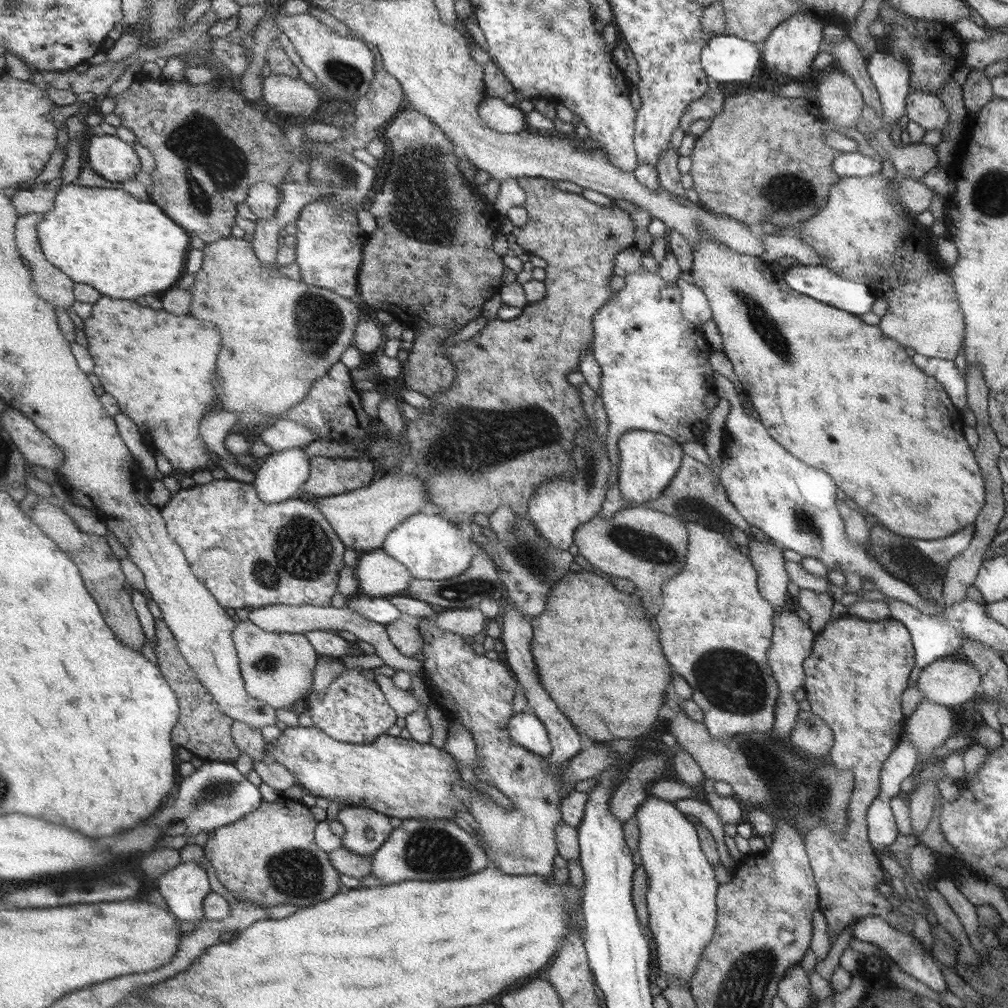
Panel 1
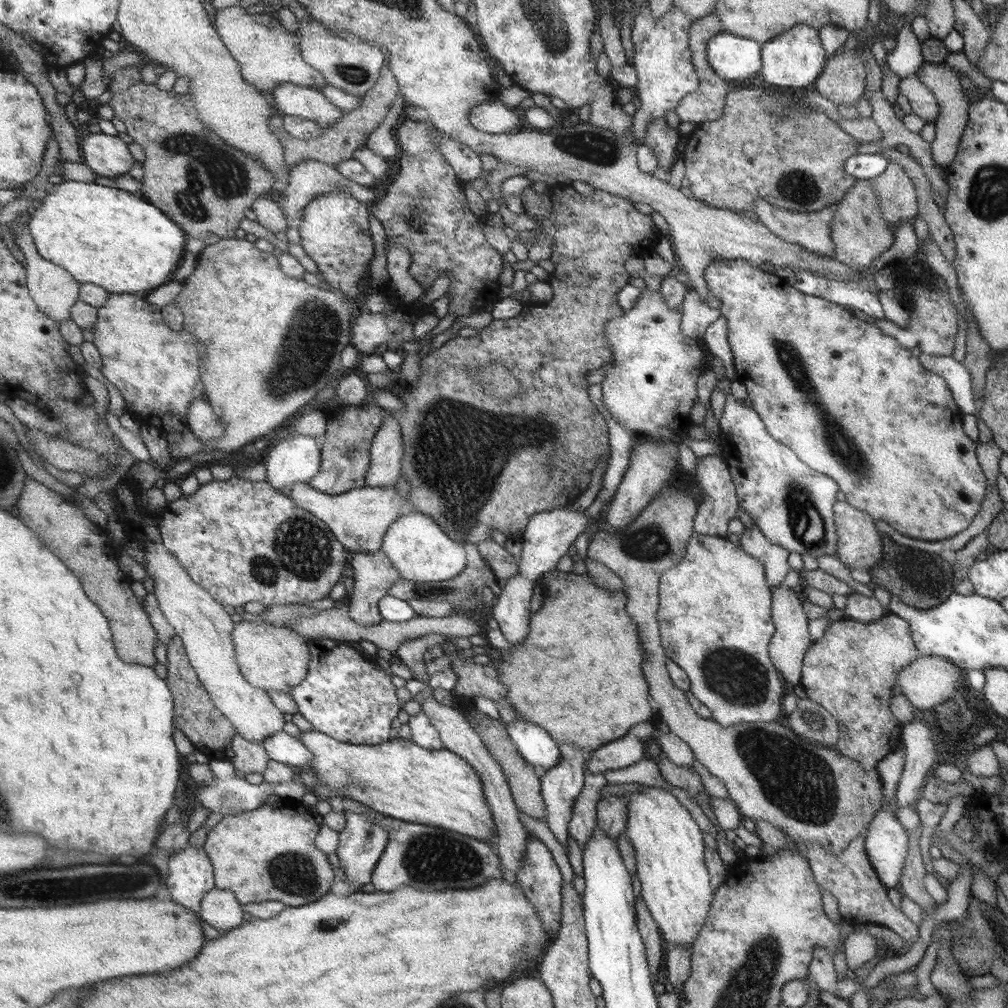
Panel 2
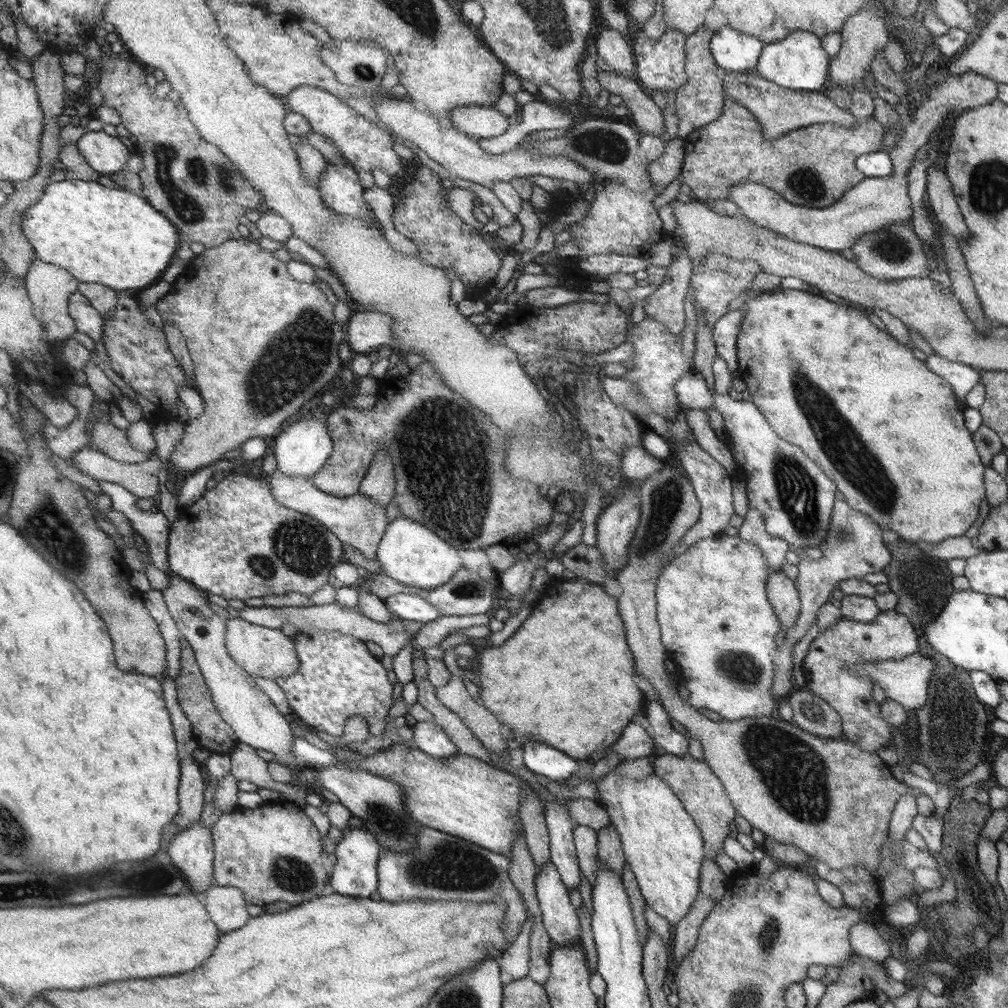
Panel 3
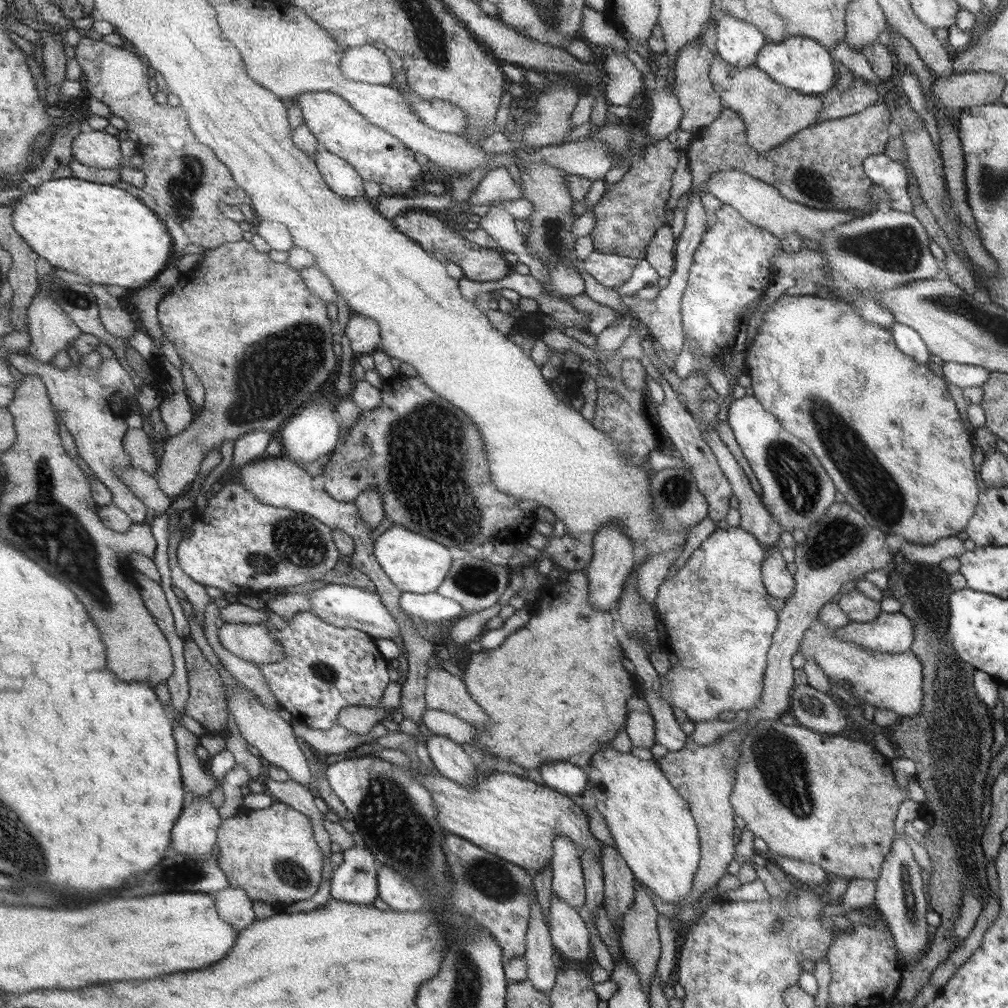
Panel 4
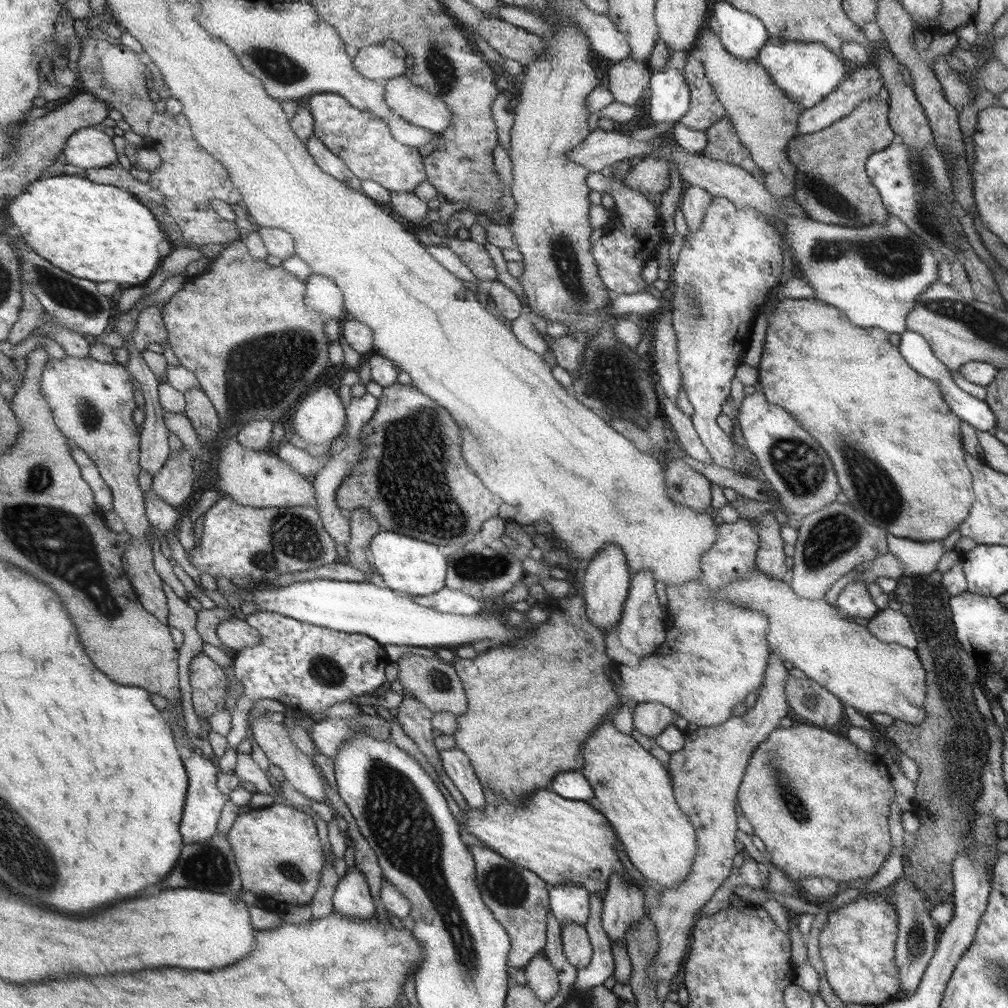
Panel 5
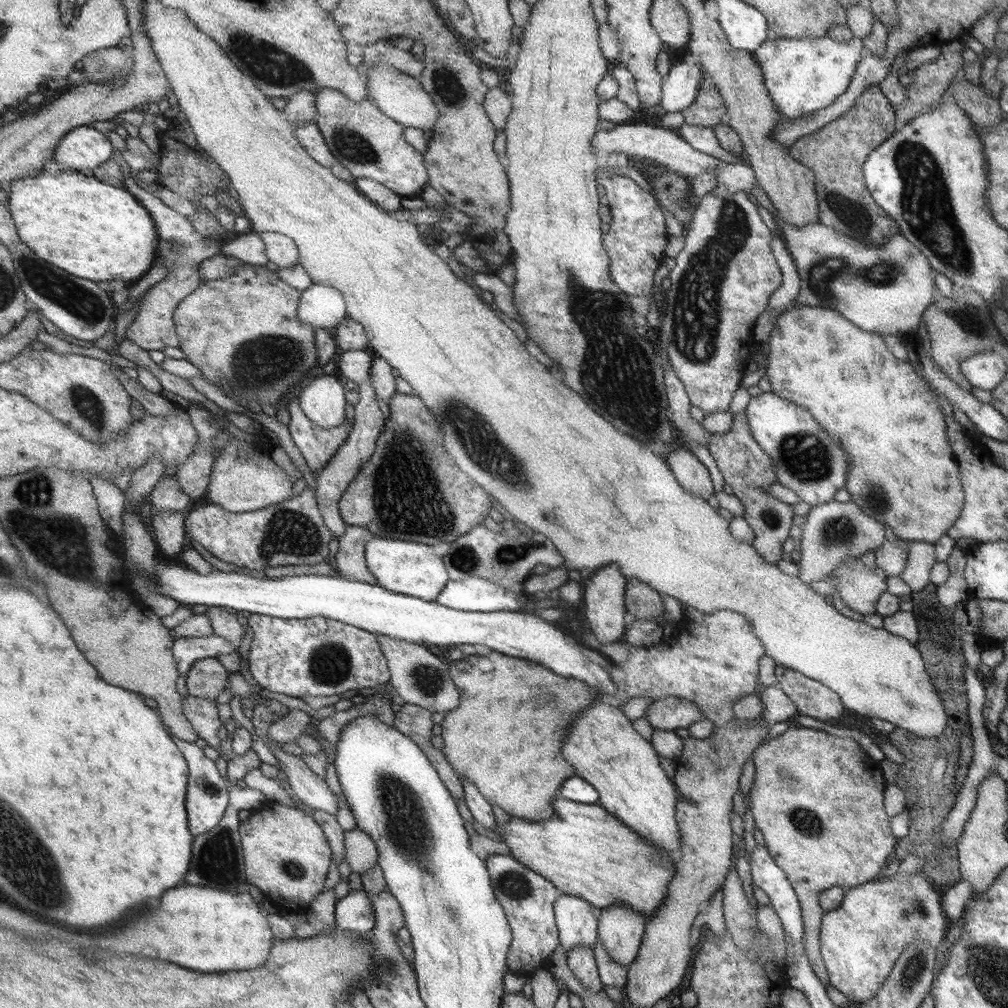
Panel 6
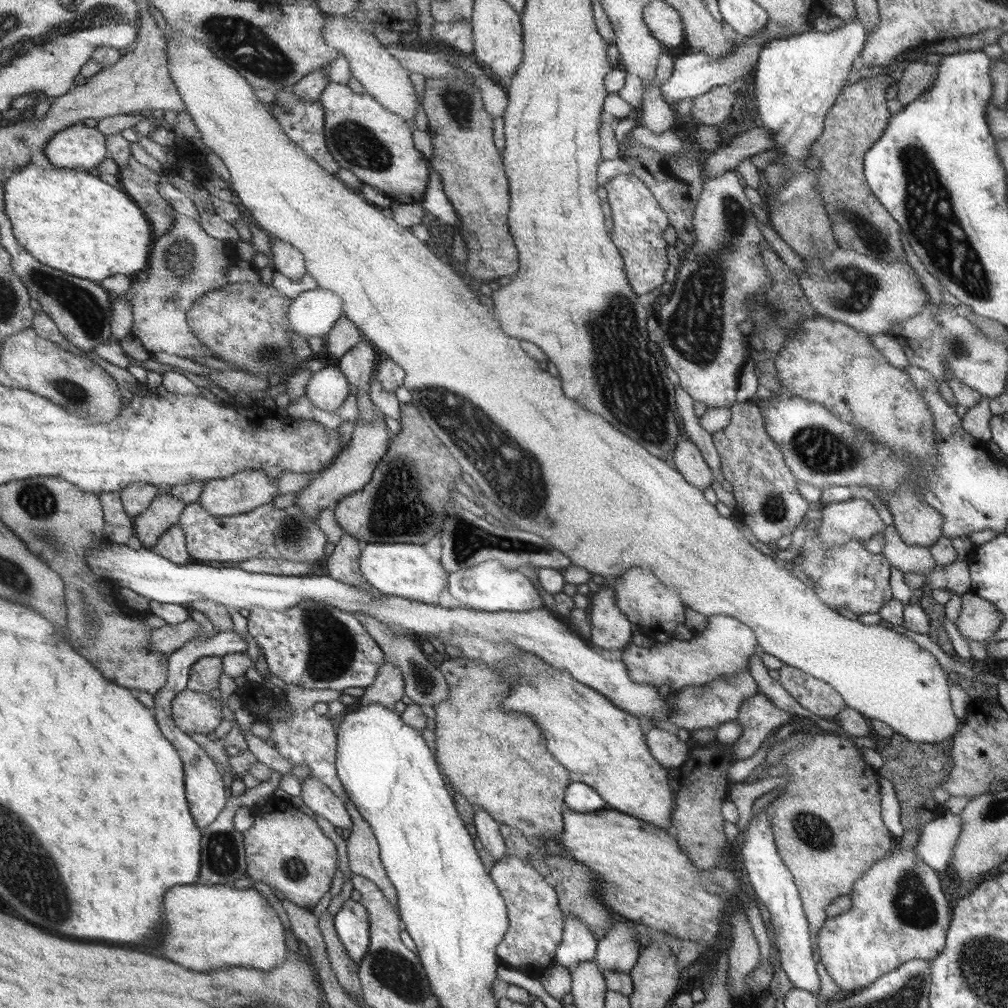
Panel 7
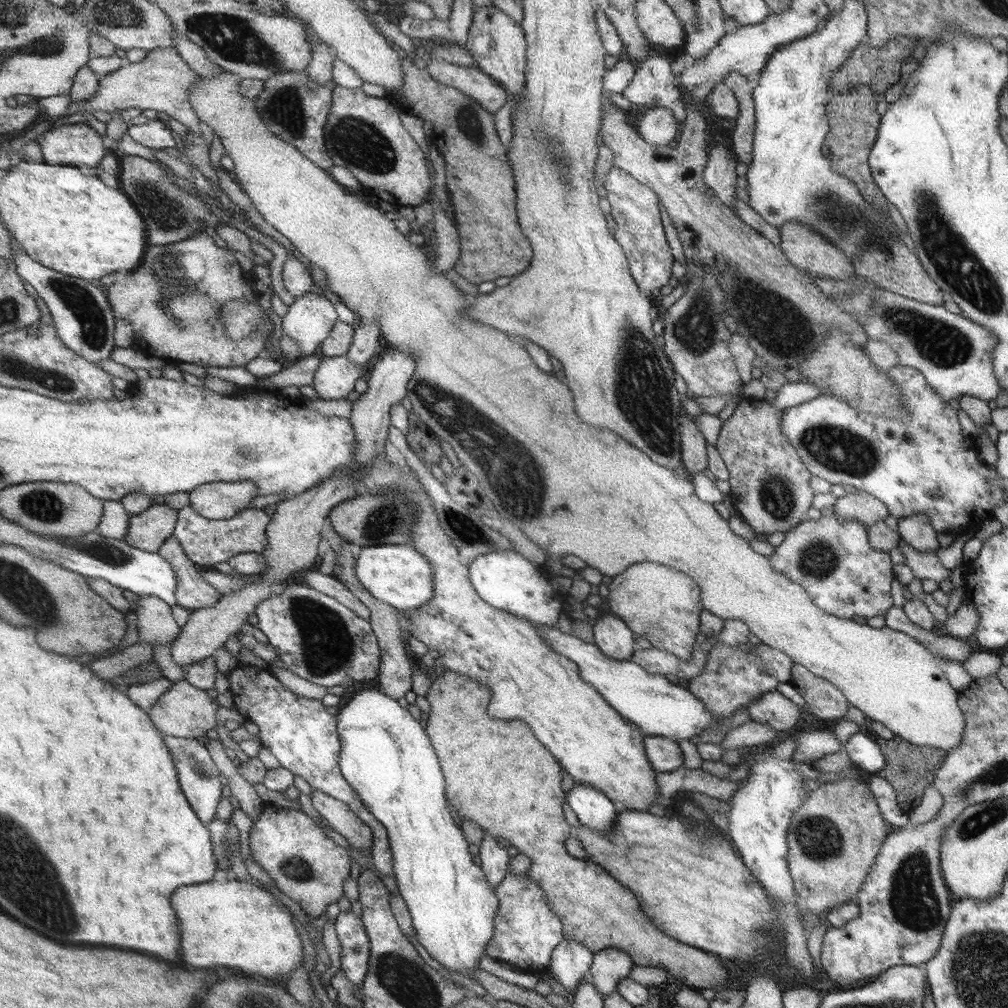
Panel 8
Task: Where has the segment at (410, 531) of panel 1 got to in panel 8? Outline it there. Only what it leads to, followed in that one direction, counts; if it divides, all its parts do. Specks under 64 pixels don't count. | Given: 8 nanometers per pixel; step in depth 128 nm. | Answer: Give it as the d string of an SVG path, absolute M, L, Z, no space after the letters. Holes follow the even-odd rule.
M381 544L361 547L354 560L354 572L361 586L377 600L409 613L433 598L435 580L427 558L410 544Z

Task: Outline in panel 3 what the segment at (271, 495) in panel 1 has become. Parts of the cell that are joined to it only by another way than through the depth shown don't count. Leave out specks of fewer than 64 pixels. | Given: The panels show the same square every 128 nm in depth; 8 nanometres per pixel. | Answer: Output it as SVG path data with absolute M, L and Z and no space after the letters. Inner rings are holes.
M293 419L278 436L269 440L279 470L284 476L312 478L327 463L333 446L328 429L320 419L297 421Z

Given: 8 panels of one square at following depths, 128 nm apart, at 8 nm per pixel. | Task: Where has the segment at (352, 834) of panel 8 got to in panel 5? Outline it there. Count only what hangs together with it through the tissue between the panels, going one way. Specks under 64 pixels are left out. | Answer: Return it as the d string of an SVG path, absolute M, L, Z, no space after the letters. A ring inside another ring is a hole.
M258 716L249 721L247 726L249 726L251 730L255 743L257 743L257 746L264 752L269 763L281 769L285 781L289 782L299 794L303 794L305 798L309 798L309 800L313 802L323 803L327 801L325 796L326 791L323 789L324 786L320 776L315 771L312 759L301 753L301 751L291 743L283 723L274 723L263 716Z

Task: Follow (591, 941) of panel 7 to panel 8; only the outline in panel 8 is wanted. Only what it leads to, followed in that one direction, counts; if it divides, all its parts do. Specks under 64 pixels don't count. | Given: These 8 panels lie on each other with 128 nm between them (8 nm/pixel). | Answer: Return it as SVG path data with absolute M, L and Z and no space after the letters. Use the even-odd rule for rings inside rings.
M564 940L552 953L546 970L567 994L575 994L577 984L587 977L592 966L593 952L577 941Z

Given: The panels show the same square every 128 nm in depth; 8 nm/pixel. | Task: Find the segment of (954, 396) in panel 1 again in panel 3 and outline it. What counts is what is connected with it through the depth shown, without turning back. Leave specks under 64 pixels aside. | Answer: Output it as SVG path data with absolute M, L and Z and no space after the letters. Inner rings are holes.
M935 353L927 355L924 362L929 364L929 368L933 368L933 372L937 372L937 376L944 377L948 381L957 395L957 400L961 400L961 404L966 406L967 393L980 382L980 373L969 365L947 360Z

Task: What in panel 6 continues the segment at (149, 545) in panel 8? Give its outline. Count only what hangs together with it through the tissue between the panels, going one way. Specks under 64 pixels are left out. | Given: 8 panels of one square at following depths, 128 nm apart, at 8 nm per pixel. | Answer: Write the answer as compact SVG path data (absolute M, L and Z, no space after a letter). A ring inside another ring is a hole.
M161 476L147 497L151 510L181 512L189 504L189 496L181 490L177 476Z

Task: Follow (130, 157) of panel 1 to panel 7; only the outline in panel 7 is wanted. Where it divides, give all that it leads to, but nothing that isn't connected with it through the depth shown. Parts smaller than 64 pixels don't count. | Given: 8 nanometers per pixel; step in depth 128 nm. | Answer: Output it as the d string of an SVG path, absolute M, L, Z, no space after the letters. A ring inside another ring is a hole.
M75 123L49 141L45 155L54 165L53 169L40 168L29 163L4 183L5 208L13 222L17 241L37 260L43 261L51 268L95 283L117 274L135 275L145 268L149 250L152 250L149 240L151 232L144 211L131 202L131 197L127 196L123 189L115 188L101 177L85 172L88 168L97 169L109 152L108 141L103 132L99 132L97 127Z

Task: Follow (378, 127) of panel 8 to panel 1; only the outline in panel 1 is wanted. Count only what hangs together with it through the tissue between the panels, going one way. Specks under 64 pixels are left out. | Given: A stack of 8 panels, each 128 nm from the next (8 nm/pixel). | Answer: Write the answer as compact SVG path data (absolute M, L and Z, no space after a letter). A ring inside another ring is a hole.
M283 74L265 76L261 84L260 103L276 113L293 114L309 119L309 116L319 108L319 92L300 78L283 76Z

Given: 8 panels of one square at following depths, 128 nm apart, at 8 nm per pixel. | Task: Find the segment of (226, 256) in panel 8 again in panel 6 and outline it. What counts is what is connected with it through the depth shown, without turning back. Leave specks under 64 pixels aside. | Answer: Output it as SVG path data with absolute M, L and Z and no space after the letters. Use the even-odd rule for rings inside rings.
M116 151L112 159L120 164L123 174L125 174L124 188L128 188L133 196L137 196L137 199L141 200L147 212L152 213L153 220L156 221L157 237L160 238L157 256L161 259L159 264L167 272L161 281L150 282L148 289L141 295L137 314L129 324L129 327L126 328L124 336L127 340L139 345L144 353L165 348L165 346L178 348L180 339L176 335L175 307L185 296L189 296L191 291L195 291L199 284L205 281L197 273L197 266L202 260L207 260L207 258L219 254L224 239L214 240L200 236L193 228L188 217L177 214L177 212L165 206L159 200L159 197L155 197L152 193L142 189L137 184L131 169L125 164L125 157L123 157L121 151Z

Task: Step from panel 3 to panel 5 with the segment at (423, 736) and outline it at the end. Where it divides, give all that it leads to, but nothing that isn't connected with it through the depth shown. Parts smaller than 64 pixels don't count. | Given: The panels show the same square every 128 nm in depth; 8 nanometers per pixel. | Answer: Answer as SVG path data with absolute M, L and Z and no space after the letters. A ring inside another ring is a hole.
M457 748L439 750L439 759L443 765L443 772L459 790L470 808L483 808L482 786L465 754Z

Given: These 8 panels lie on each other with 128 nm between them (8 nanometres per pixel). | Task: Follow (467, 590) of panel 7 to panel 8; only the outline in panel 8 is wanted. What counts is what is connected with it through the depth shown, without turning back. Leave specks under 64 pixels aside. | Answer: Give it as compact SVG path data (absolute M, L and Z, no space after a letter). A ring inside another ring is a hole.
M503 550L477 555L467 566L469 583L472 584L473 591L481 600L496 609L503 609L536 624L553 626L559 618L559 612L565 607L565 594L556 592L550 584L545 584L545 576L539 574L539 567L527 562L527 559L515 551Z

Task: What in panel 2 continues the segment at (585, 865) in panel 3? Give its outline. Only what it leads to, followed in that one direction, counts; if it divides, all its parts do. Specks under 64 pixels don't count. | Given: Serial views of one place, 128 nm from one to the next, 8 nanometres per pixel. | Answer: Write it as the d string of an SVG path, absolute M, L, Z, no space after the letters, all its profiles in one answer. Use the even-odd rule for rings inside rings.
M585 771L581 794L573 800L571 818L567 822L567 832L568 836L575 838L580 849L589 840L589 836L596 826L596 804L599 800L599 790L606 783L601 773Z

